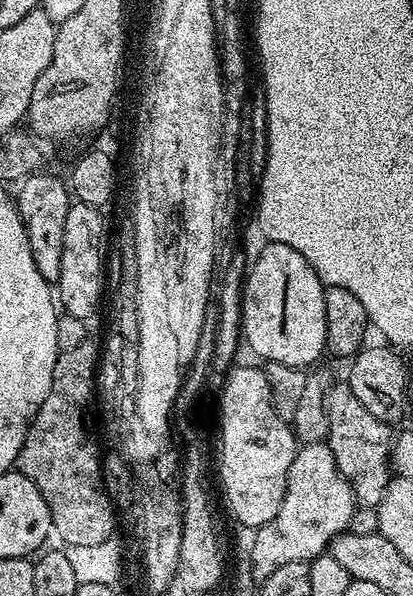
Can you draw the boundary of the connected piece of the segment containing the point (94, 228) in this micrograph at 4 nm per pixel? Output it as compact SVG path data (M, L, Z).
M74 201L67 212L63 227L63 264L59 268L59 280L55 294L64 313L76 318L92 319L101 302L101 293L107 280L101 274L101 242L103 240L103 219L97 218L94 210L85 210L85 203Z

